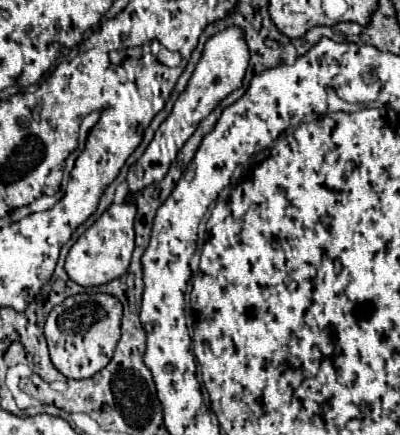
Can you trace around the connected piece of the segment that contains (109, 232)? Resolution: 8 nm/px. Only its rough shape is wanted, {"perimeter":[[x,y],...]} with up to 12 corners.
{"perimeter":[[111,205],[71,247],[83,287],[121,277],[135,241],[133,205]]}

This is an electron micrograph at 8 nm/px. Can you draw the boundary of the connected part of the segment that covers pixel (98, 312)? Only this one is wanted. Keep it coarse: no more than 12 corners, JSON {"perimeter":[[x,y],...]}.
{"perimeter":[[79,293],[47,317],[53,365],[99,373],[121,339],[123,305]]}

